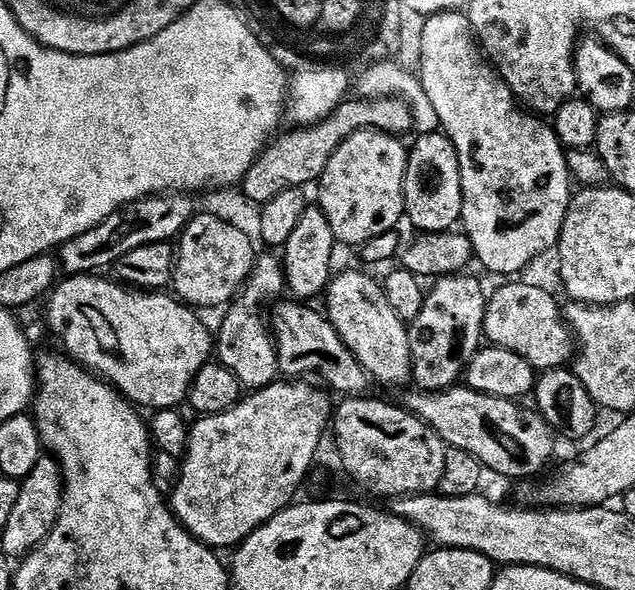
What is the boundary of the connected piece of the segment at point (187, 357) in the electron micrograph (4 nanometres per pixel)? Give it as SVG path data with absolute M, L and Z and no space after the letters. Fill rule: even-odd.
M99 274L67 276L50 293L47 300L51 300L47 304L47 324L52 334L59 336L63 343L62 351L76 364L83 365L88 372L98 373L132 405L150 410L178 409L188 399L196 374L212 359L212 329L210 332L199 321L200 313L196 309L180 302L174 295L146 294L132 290L114 279L103 278Z

